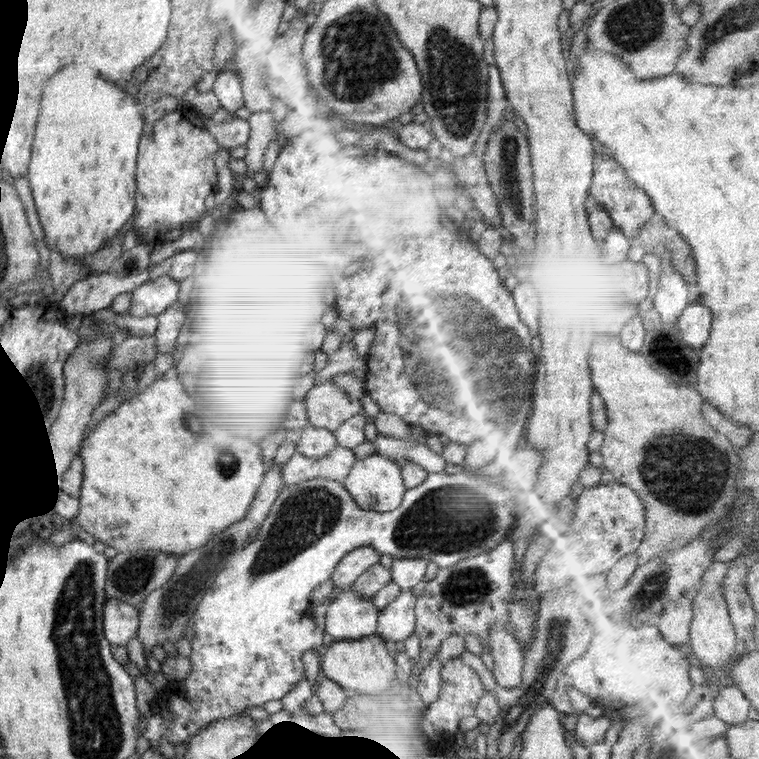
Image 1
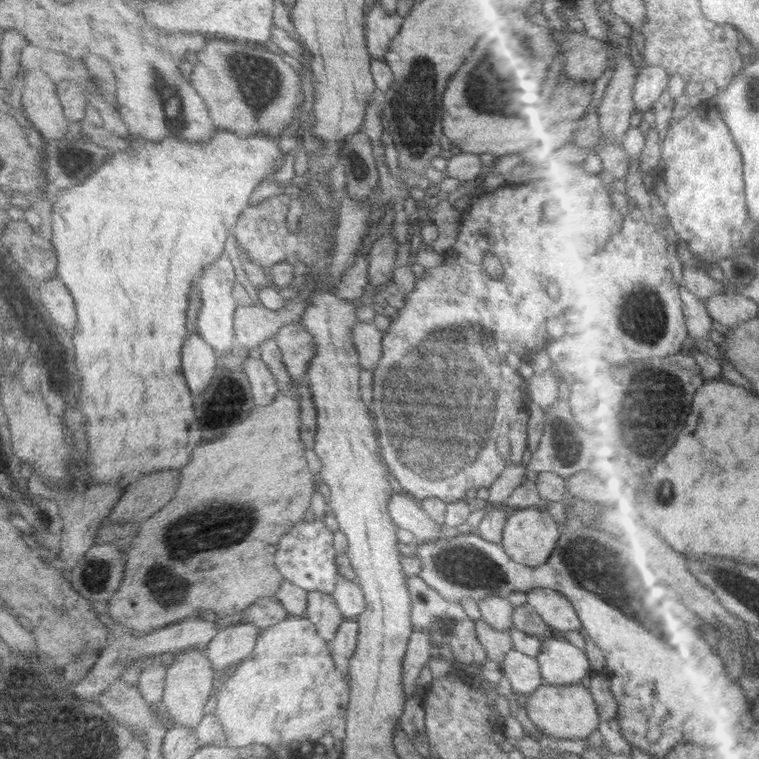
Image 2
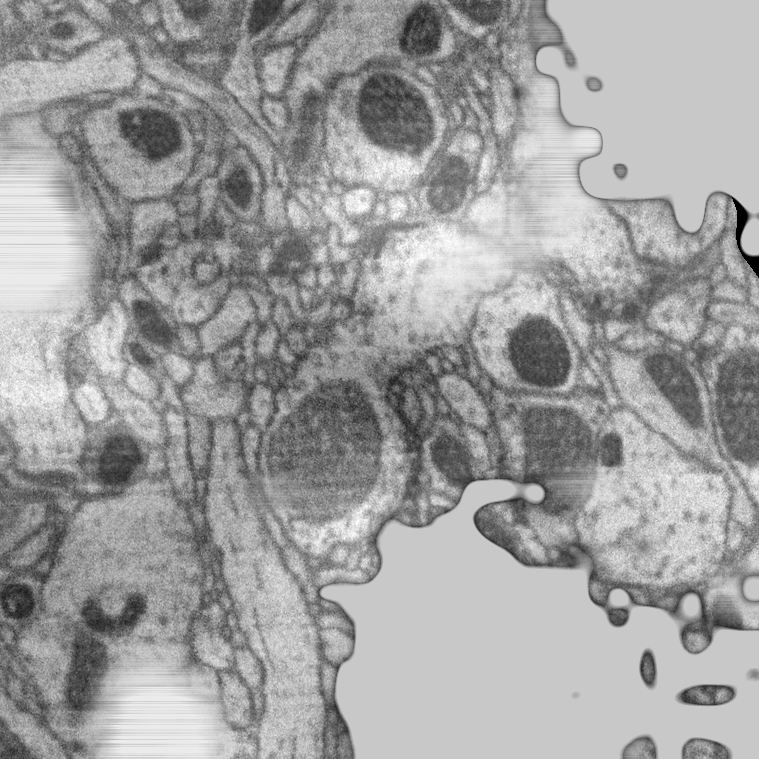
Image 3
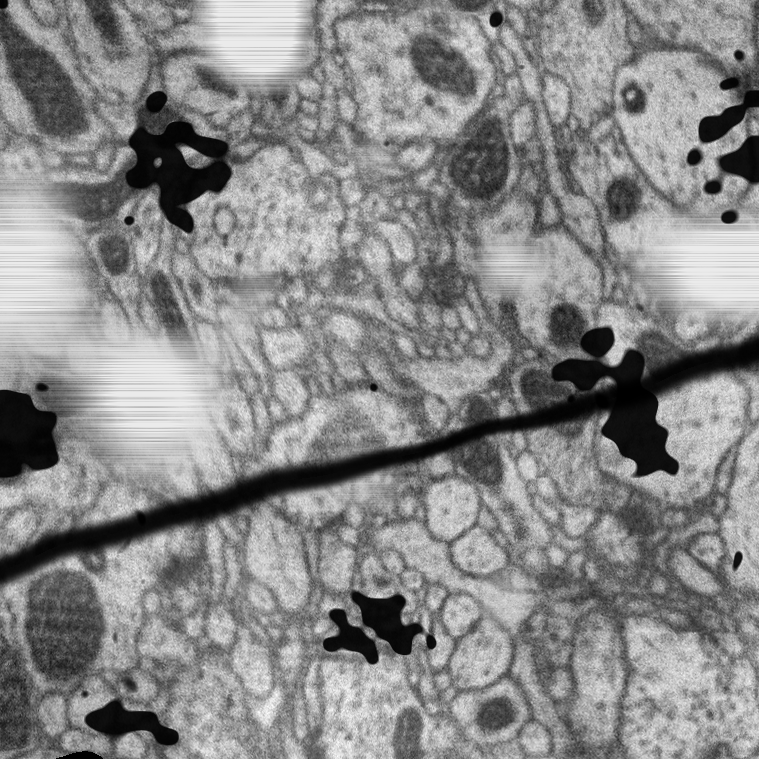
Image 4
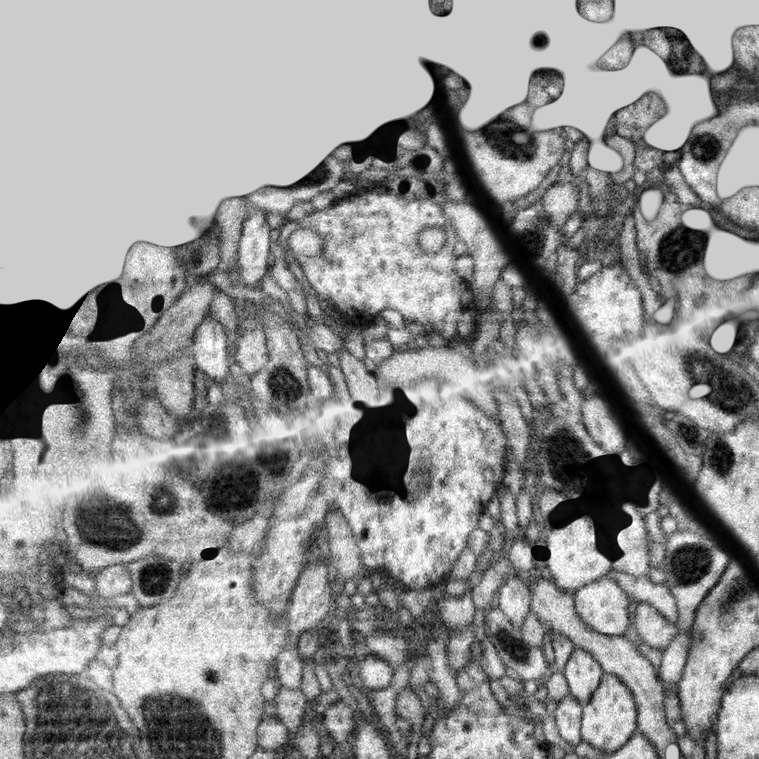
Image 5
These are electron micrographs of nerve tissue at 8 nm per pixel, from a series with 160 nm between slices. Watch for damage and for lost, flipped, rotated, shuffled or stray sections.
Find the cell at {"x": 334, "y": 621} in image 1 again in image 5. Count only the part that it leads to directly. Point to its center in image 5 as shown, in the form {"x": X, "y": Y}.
{"x": 584, "y": 675}

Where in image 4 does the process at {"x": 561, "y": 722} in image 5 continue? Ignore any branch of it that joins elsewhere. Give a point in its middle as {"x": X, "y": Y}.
{"x": 442, "y": 649}

